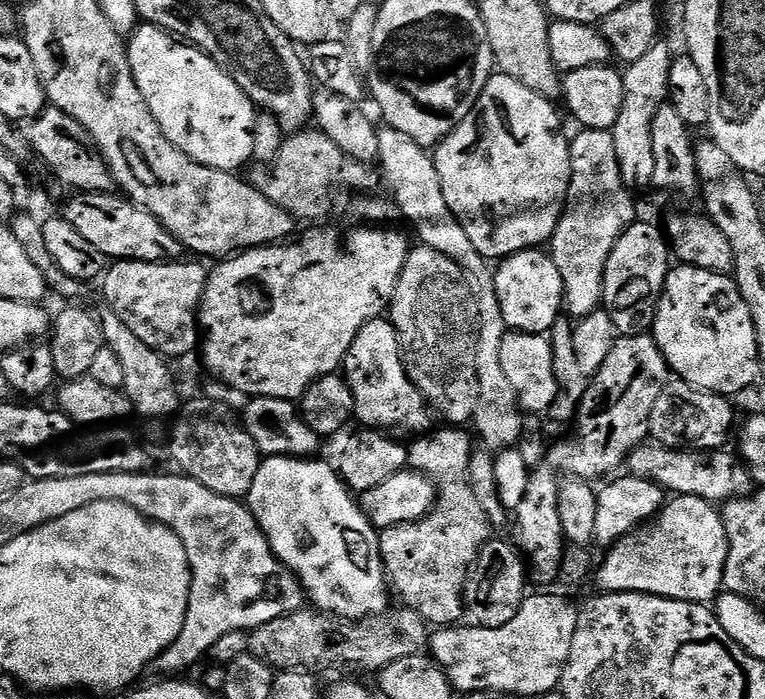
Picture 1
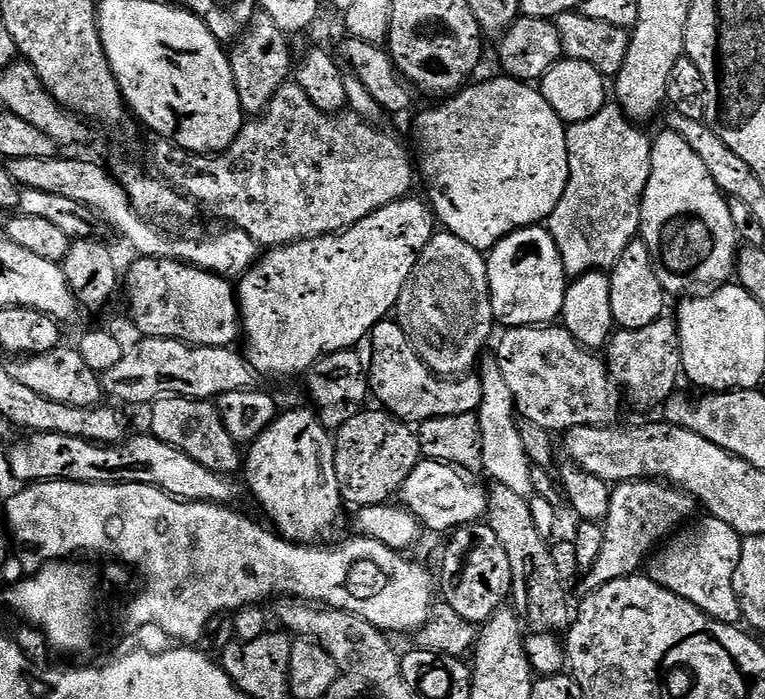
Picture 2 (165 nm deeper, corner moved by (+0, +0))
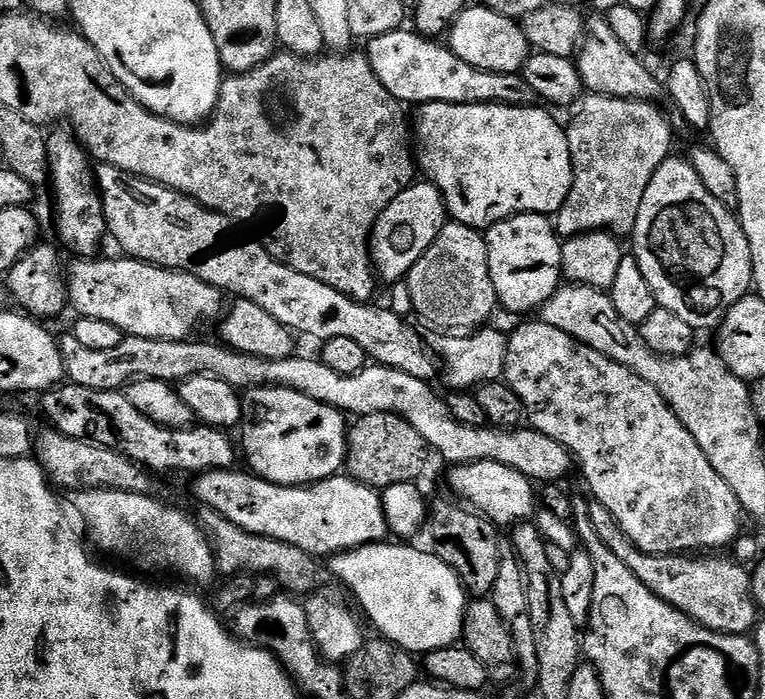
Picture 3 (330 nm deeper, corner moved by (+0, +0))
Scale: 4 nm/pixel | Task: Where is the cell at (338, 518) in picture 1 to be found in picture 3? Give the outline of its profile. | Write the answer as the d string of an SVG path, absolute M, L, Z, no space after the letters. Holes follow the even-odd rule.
M257 386L247 389L243 393L244 401L244 418L242 429L244 428L244 444L242 440L242 448L248 451L247 467L251 469L255 475L260 476L263 480L269 480L275 484L317 484L320 480L324 480L327 476L337 475L345 467L346 457L348 455L348 429L349 425L344 424L346 420L345 413L340 412L334 406L326 406L322 402L318 402L314 398L306 398L306 394L298 394L298 390L290 390L289 388L278 388L275 386Z

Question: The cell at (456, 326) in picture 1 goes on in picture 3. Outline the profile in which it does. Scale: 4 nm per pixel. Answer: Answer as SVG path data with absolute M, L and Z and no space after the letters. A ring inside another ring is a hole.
M445 223L438 238L408 271L406 285L412 295L412 308L428 324L444 328L448 334L464 334L489 323L498 301L494 282L490 282L490 258L483 235L477 229Z

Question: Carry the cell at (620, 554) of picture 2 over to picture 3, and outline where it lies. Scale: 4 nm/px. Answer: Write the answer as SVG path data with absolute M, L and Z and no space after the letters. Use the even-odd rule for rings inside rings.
M536 318L533 324L511 329L504 380L524 403L527 423L566 446L592 491L591 499L618 518L622 530L626 530L626 538L638 550L663 556L724 550L720 548L732 546L741 535L742 509L738 498L734 498L734 490L722 482L718 470L710 466L710 458L702 454L702 446L694 442L694 434L678 422L662 394L650 382L626 370L626 366Z

